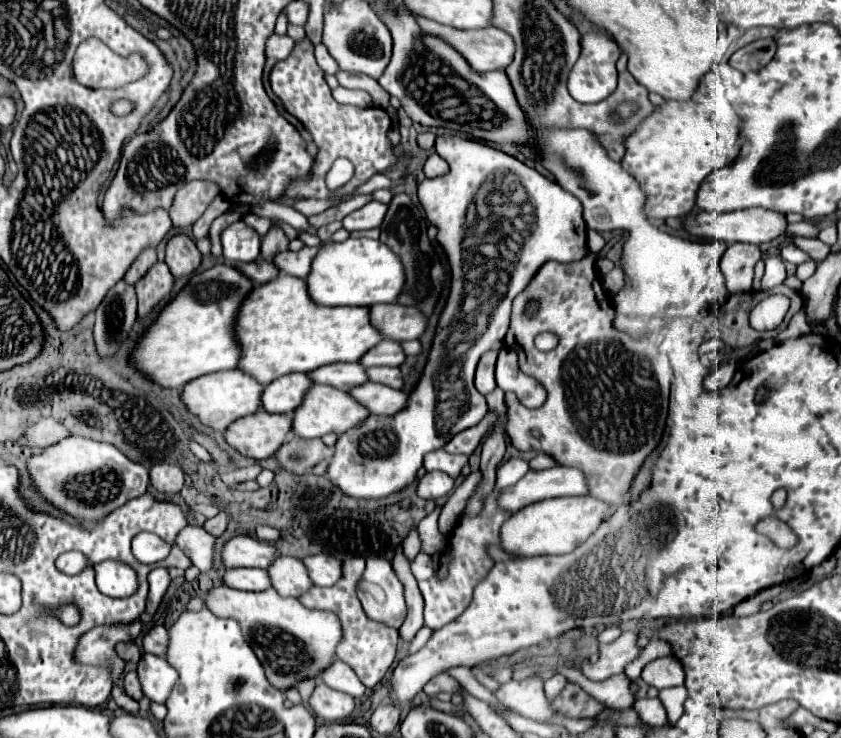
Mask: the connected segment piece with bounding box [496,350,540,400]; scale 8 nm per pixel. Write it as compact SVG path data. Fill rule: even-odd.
M502 350L496 362L496 382L504 392L518 394L520 400L536 400L540 396L538 382L530 382L518 368L518 356L514 350Z

